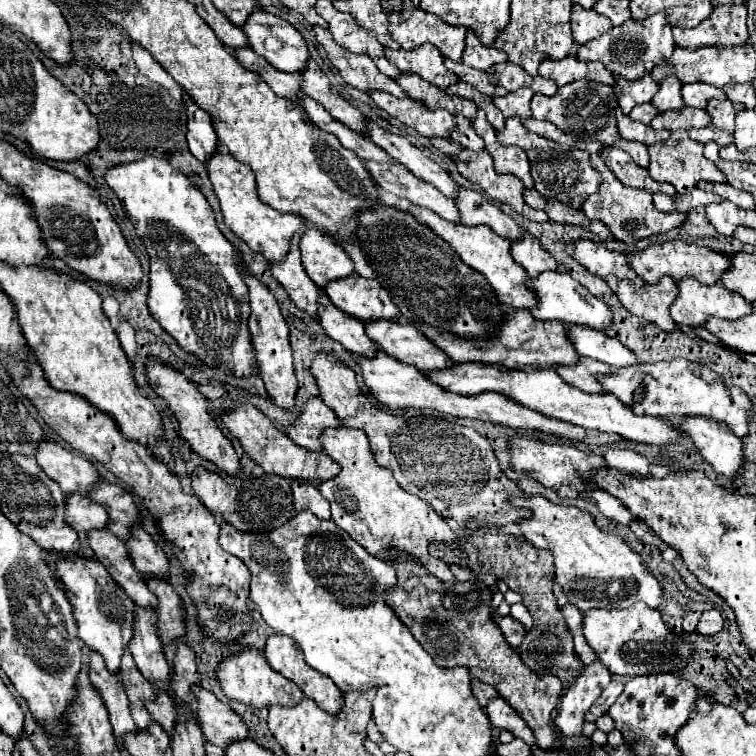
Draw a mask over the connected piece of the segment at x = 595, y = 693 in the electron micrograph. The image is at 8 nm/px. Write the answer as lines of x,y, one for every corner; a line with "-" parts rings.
596,661
584,669
580,677
576,677
572,689
560,701
560,713
556,717
556,725
562,729
564,737
580,737
584,725
584,713
590,705
600,697
600,693
612,681
610,671
604,663

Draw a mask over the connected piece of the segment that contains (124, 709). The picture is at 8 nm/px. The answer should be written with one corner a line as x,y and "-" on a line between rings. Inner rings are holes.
90,651
88,669
90,669
90,683
100,693
100,697
102,697
108,713
110,713
110,723
112,723
116,741
122,743
122,737
128,731
136,731
136,725
130,717
128,697
124,693
124,687
122,687
120,679
106,669
104,659
96,651

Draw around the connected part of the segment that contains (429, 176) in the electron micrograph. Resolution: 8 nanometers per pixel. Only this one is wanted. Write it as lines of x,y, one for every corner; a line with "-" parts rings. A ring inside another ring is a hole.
366,119
366,129
368,129
368,139
374,145
384,149
394,161
400,161
404,167
408,167
418,179
432,183
446,197
454,199
458,195
458,185
454,183
454,179
438,163
434,163
420,149
416,149
408,139
384,131
370,119

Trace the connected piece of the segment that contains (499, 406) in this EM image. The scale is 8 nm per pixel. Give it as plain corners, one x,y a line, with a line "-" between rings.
378,351
378,355
372,359
356,357
356,363
362,369
362,377
364,377
364,385
366,385
368,393
390,409
406,409
406,407
430,409
430,411
438,411
444,415
452,415
452,417
492,421
492,423
500,423
500,425
506,425
512,429
536,429
542,433
554,433
556,437
564,437
564,439
572,439
572,441
584,441
588,445
608,445
608,443
622,439
618,435
608,435
608,433
600,433
600,431
586,431
586,429
578,429
576,425
568,425
564,421
554,421
550,417
544,417
542,413
536,413
528,407
522,407
522,405
516,405
514,401
508,401
508,397
500,397
498,393
480,393
476,397
464,397
464,395
440,389
438,385
428,381
424,377
424,373
420,373
414,365
404,365
404,363
388,357
384,351

